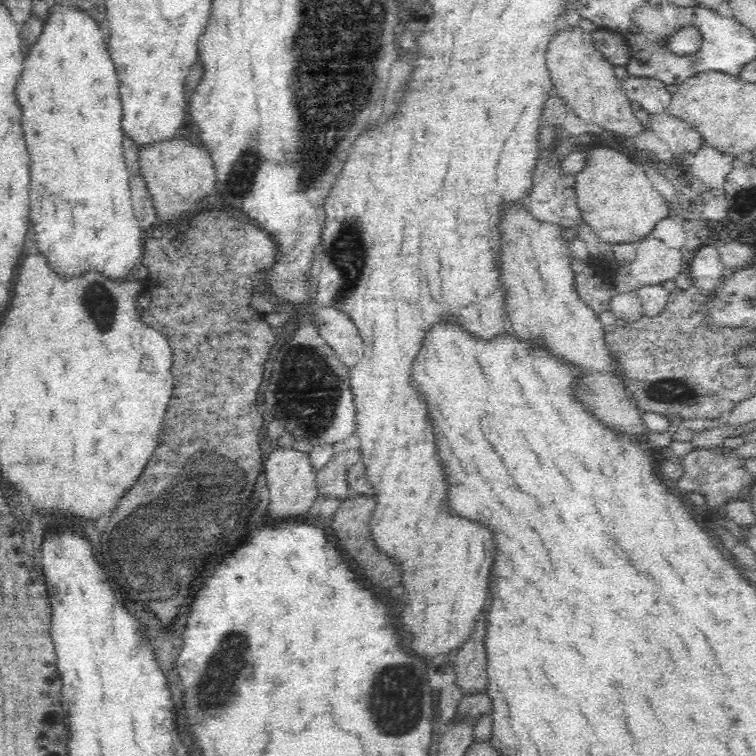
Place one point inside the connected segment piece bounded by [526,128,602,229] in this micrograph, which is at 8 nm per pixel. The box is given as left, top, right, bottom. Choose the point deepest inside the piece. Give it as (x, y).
(553, 199)

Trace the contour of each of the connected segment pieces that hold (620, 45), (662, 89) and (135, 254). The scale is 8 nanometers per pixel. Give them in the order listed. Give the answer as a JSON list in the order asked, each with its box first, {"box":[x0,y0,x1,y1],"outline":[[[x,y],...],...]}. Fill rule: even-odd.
[{"box":[590,28,630,68],"outline":[[[597,28],[590,34],[593,37],[595,49],[604,55],[607,62],[615,68],[626,67],[629,64],[630,49],[622,35],[603,28]]]},{"box":[621,75,673,116],"outline":[[[629,75],[621,85],[630,102],[638,104],[648,116],[667,112],[673,94],[658,80]]]},{"box":[16,8,145,283],"outline":[[[54,8],[52,16],[45,24],[42,36],[32,48],[32,52],[26,58],[23,66],[20,82],[16,86],[16,98],[22,108],[22,130],[24,130],[24,138],[26,138],[26,146],[28,146],[28,154],[30,154],[30,222],[32,222],[32,230],[34,230],[36,248],[46,258],[48,266],[64,280],[78,278],[78,276],[84,276],[90,272],[98,272],[98,274],[106,276],[108,281],[112,281],[112,283],[126,281],[134,266],[142,263],[145,236],[132,212],[129,174],[124,164],[124,155],[122,155],[124,139],[122,127],[120,127],[122,107],[120,107],[120,95],[118,95],[118,79],[116,79],[114,64],[110,59],[107,45],[104,46],[102,34],[97,24],[94,23],[92,17],[79,12],[76,8]]]}]

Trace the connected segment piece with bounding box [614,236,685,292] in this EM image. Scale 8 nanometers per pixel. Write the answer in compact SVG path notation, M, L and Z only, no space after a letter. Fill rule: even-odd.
M651 236L638 243L635 259L617 271L614 278L616 292L637 291L643 286L672 280L682 274L685 261L681 250L670 248Z

